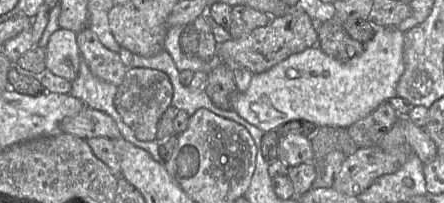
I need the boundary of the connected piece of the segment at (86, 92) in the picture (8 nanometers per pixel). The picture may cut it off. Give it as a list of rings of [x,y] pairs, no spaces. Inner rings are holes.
[[[81,54],[78,75],[71,84],[71,96],[82,101],[85,107],[109,115],[115,121],[122,138],[147,151],[155,161],[163,163],[158,151],[159,142],[157,140],[141,141],[137,139],[133,131],[123,122],[114,106],[114,97],[118,87],[95,77]]]

